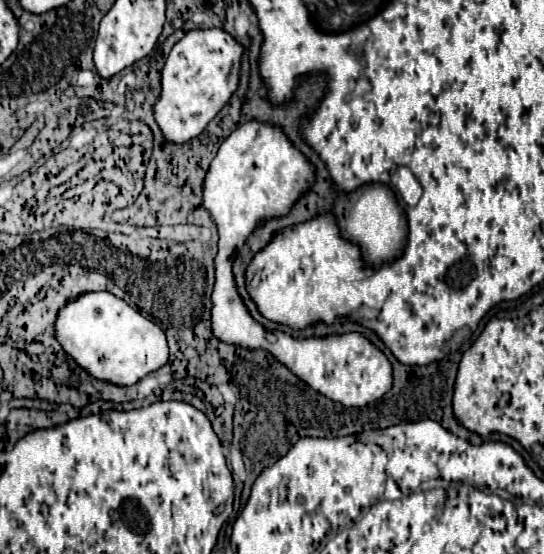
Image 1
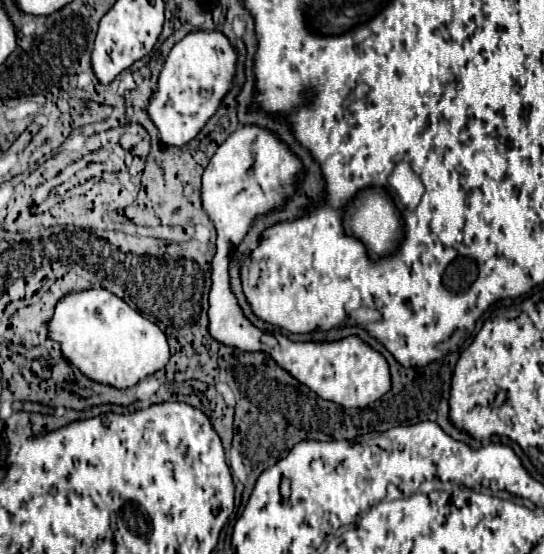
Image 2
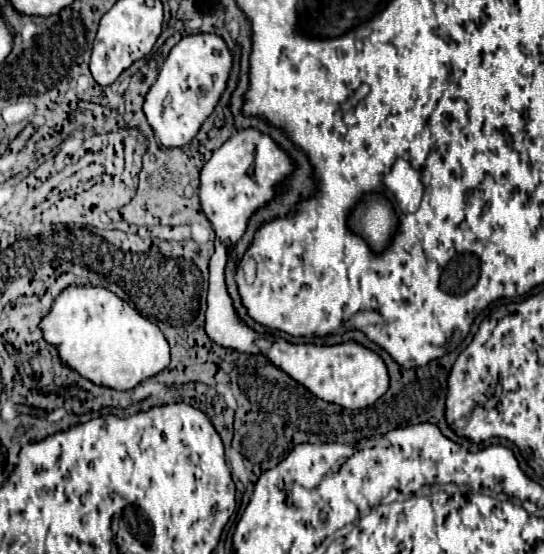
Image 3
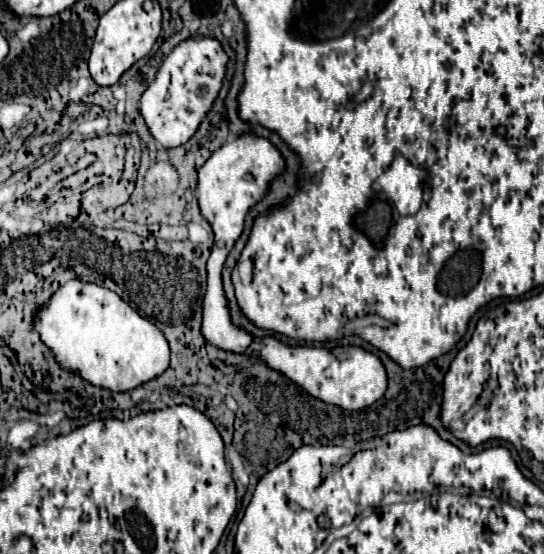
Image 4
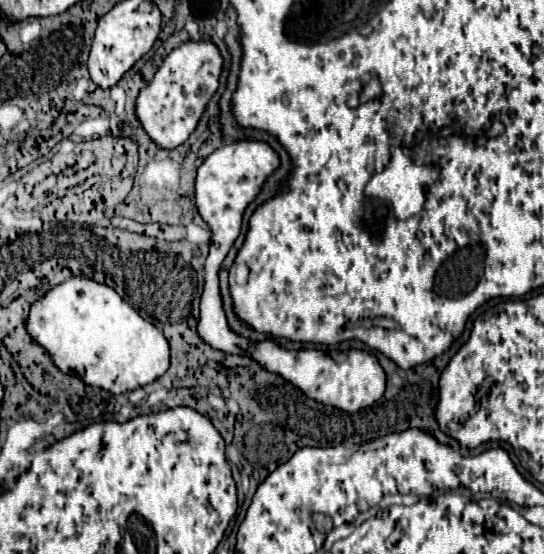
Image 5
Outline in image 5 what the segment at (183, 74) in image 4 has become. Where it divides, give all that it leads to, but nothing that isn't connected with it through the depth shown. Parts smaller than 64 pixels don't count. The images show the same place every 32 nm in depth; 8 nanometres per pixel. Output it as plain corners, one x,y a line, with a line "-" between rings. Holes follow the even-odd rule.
188,40
174,48
156,70
154,78
140,90
136,98
136,118
144,132
164,150
172,150
186,142
196,128
208,100
218,88
222,56
212,42

